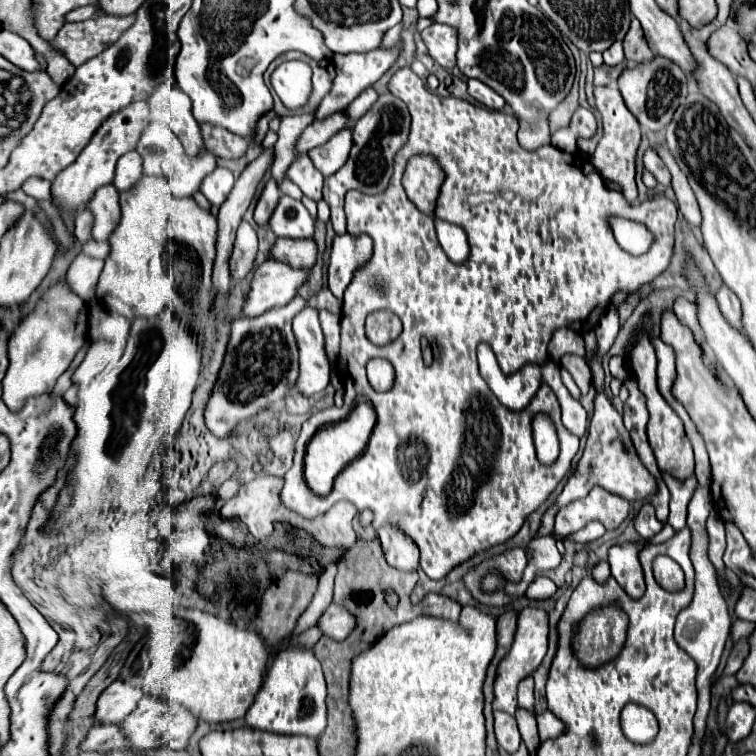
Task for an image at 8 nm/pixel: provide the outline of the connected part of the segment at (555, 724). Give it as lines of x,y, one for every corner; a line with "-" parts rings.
550,710
538,714
538,732
540,732
540,740
546,740
550,736
560,736
566,730
566,724
556,718
556,714
552,714

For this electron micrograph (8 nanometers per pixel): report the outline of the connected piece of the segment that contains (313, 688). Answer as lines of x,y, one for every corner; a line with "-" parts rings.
288,646
272,662
258,698
246,712
246,724
274,734
302,734
318,738
326,730
326,696
324,672
314,652
300,646

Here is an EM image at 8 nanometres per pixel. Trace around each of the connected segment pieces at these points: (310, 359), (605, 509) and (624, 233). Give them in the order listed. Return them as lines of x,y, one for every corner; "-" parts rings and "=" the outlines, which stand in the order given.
302,310
294,318
294,334
300,348
300,378
296,382
296,388
304,396
312,396
330,384
334,368
324,348
324,332
320,326
318,310
=
594,486
592,492
586,498
574,500
568,506
558,510
558,514
556,514
556,532
560,536
568,536
568,534
578,532
580,528
584,528
590,520
600,520
606,526
606,530
616,530
628,518
628,514
630,514
630,502
626,498
612,494
612,492
604,490
602,486
=
610,218
610,226
620,248
624,248
634,256
644,254
646,248
650,248
652,244
652,234
646,230
646,226
638,222
630,222
624,218

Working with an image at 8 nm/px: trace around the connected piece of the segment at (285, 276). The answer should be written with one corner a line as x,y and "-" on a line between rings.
266,260
254,270
252,290
244,304
244,316
260,316
270,308
286,306
306,282
306,270
286,266
278,260

